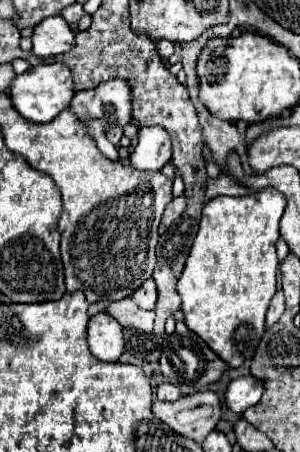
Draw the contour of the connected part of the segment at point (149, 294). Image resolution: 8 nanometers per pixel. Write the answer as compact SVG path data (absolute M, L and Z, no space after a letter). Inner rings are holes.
M146 280L134 294L132 294L132 300L138 304L138 308L144 308L144 310L152 310L154 304L156 304L156 284L154 280Z

